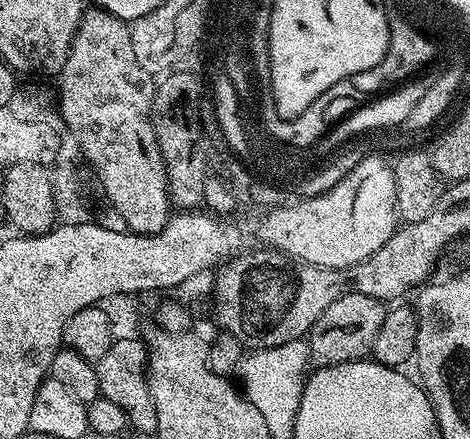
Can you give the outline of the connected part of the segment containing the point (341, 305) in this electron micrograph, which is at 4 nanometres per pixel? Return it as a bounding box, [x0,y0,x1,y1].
[308,292,386,366]

